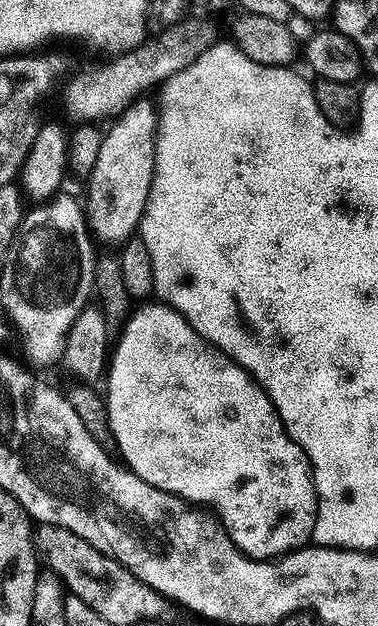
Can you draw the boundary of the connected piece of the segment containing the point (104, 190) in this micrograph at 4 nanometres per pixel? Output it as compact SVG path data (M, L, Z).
M149 97L136 99L108 124L103 145L99 148L99 157L95 157L95 169L87 177L89 197L84 201L90 226L105 239L108 244L120 245L140 228L141 218L145 216L147 197L151 193L151 181L155 173L155 149L157 148L157 127L159 111L153 108Z

